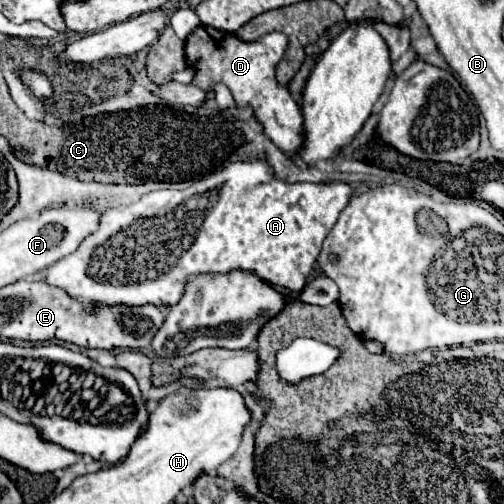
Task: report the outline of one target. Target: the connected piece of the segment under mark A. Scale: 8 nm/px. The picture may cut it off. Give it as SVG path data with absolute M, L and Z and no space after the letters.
M258 159L256 161L248 161L248 163L226 163L220 171L216 171L212 175L206 175L200 181L194 181L184 191L154 191L154 193L148 193L148 195L140 197L132 205L116 207L116 209L110 209L110 211L102 213L98 229L94 233L90 233L74 253L70 253L68 257L64 257L64 259L56 261L54 265L50 265L44 281L48 285L52 285L52 287L64 289L72 299L82 303L86 309L114 307L114 305L128 305L128 307L140 307L140 305L162 307L162 305L168 305L170 307L170 305L176 305L182 299L184 289L186 289L186 281L188 281L188 277L192 273L194 275L200 275L200 273L230 273L230 271L236 271L236 269L252 271L260 279L264 279L266 283L282 285L282 287L288 287L290 291L302 291L302 287L306 283L306 277L310 275L312 267L318 261L318 255L320 255L320 249L322 249L322 241L326 239L326 235L334 227L340 211L350 203L350 199L354 195L356 195L356 189L352 185L348 185L348 183L296 183L296 185L284 183L284 181L274 177L274 173L270 171L270 167L264 161L258 161Z

